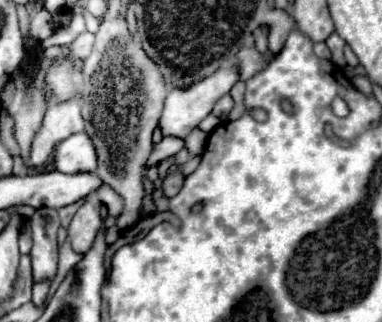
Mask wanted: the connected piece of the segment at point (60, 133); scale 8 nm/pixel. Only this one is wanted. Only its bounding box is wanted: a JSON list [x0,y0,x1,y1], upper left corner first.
[24,95,84,175]

